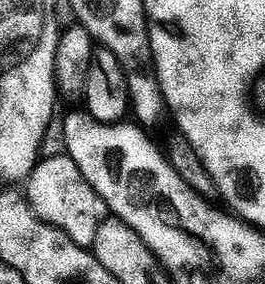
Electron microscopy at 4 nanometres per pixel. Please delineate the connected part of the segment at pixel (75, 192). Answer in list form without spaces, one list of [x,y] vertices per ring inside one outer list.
[[[66,152],[51,154],[48,158],[47,155],[40,157],[27,175],[25,185],[26,200],[38,218],[65,232],[65,236],[69,236],[73,244],[84,248],[91,247],[97,236],[97,228],[101,228],[103,221],[109,217],[109,211],[105,200],[97,196],[89,180],[81,176],[81,168],[77,168],[75,161]]]

